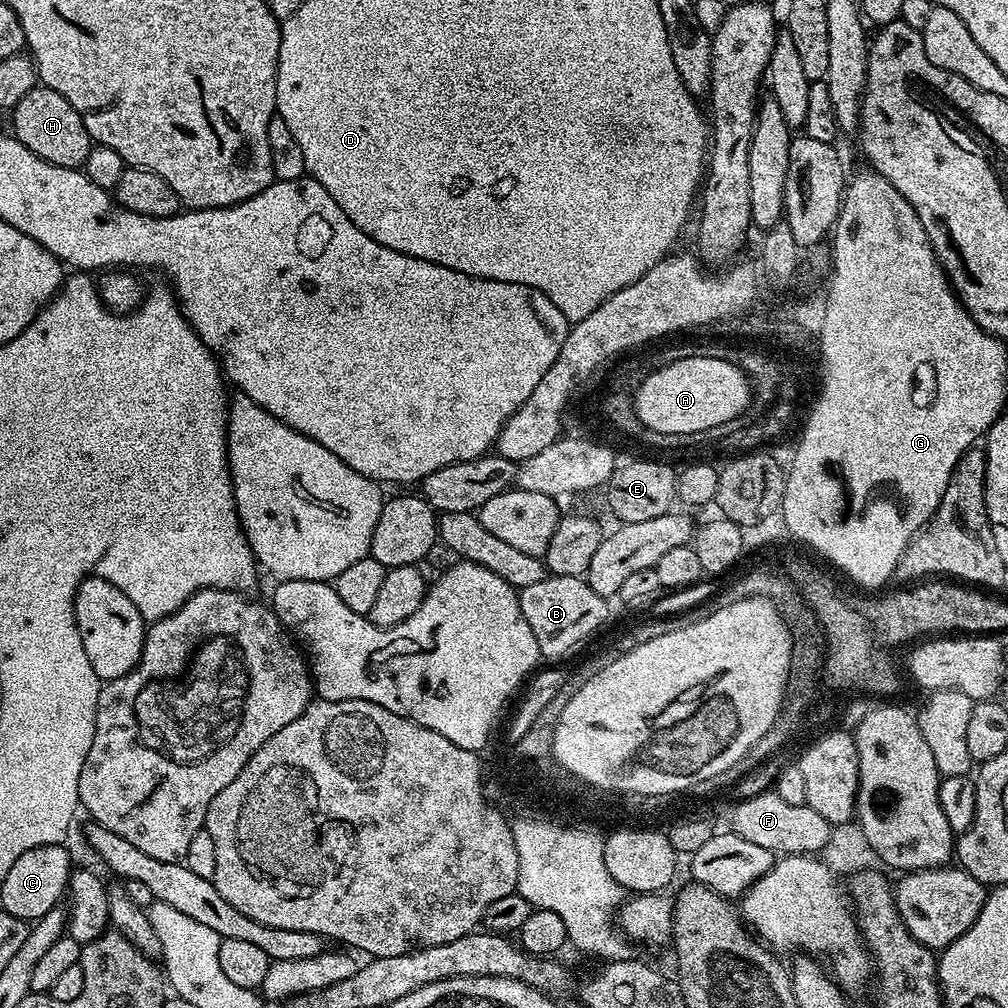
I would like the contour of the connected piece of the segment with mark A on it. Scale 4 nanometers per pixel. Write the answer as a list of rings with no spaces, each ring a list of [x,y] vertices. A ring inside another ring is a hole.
[[[695,354],[681,355],[680,360],[651,373],[634,392],[634,407],[638,418],[647,431],[658,431],[661,434],[692,434],[694,431],[706,431],[711,427],[721,426],[748,412],[748,403],[753,400],[752,386],[738,365]]]

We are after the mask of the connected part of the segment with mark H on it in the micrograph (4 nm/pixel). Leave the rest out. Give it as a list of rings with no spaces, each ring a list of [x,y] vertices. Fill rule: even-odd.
[[[43,86],[31,88],[10,109],[10,116],[12,116],[11,135],[15,136],[18,142],[22,142],[22,146],[38,154],[38,158],[54,166],[83,169],[88,156],[92,153],[94,141],[89,136],[78,110],[74,110],[74,106],[70,106],[70,102],[62,98],[62,94]]]

